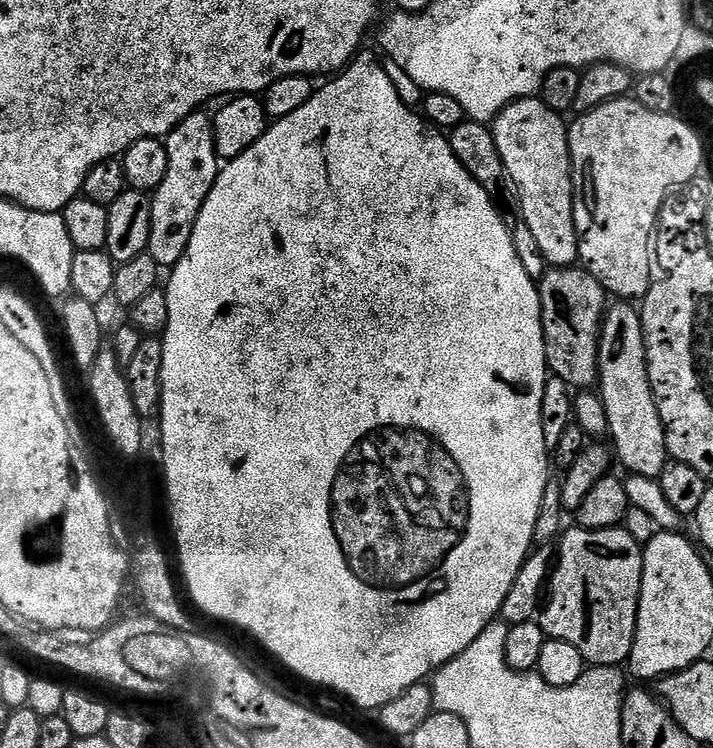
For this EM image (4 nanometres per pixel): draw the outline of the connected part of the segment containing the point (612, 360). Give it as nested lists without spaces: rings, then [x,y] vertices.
[[[616,302],[605,311],[604,322],[600,325],[600,375],[598,395],[604,401],[608,432],[612,436],[611,447],[616,447],[615,455],[634,476],[659,478],[662,470],[670,462],[666,434],[662,418],[658,414],[656,399],[652,396],[652,383],[648,377],[648,351],[644,348],[644,322],[639,311],[631,303]]]

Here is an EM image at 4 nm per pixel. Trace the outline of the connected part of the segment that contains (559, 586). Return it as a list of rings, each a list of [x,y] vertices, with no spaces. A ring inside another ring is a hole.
[[[572,526],[572,529],[567,532],[568,529],[558,540],[560,556],[558,552],[558,559],[550,572],[552,597],[549,600],[547,597],[539,613],[538,622],[547,639],[570,642],[570,646],[577,648],[578,654],[582,654],[582,658],[589,665],[623,665],[632,653],[636,637],[636,619],[644,573],[643,547],[638,542],[634,542],[634,538],[630,538],[630,534],[623,526],[606,530]]]

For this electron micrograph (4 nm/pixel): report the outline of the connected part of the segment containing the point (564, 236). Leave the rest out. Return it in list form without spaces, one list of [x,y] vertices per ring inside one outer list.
[[[529,98],[515,100],[513,104],[505,106],[496,115],[491,125],[494,142],[498,142],[498,154],[502,154],[502,162],[508,171],[508,179],[514,189],[521,217],[526,222],[530,234],[534,234],[534,242],[538,242],[538,250],[542,254],[545,265],[552,268],[570,268],[580,259],[572,205],[572,155],[568,145],[569,125],[566,120],[564,124],[564,120],[565,117],[561,113],[550,110],[550,106],[546,106],[543,100]]]

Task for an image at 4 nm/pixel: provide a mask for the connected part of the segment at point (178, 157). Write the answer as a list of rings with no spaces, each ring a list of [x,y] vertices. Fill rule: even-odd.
[[[201,110],[190,114],[174,131],[168,133],[166,143],[170,166],[166,166],[166,178],[162,178],[162,186],[151,193],[147,255],[152,256],[154,262],[164,270],[175,268],[176,263],[186,254],[186,246],[190,246],[190,234],[194,234],[194,222],[198,222],[198,214],[202,214],[202,206],[210,190],[214,190],[214,182],[222,167],[214,146],[213,117],[206,113]]]

